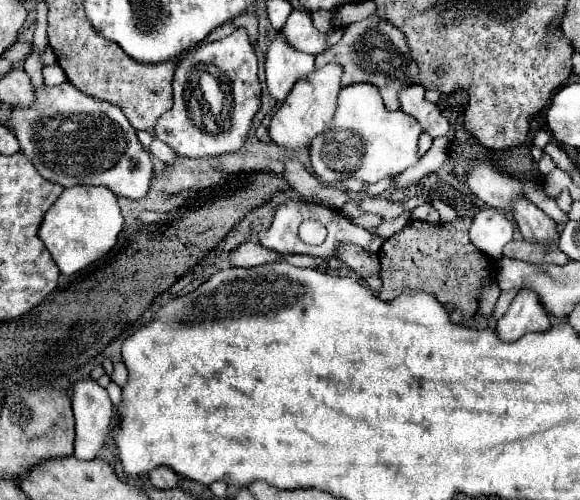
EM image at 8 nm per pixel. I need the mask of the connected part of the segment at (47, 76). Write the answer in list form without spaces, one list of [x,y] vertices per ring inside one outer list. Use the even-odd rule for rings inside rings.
[[[55,63],[55,65],[49,65],[43,69],[43,79],[45,79],[45,85],[57,85],[57,83],[63,83],[67,81],[65,77],[65,71]]]

